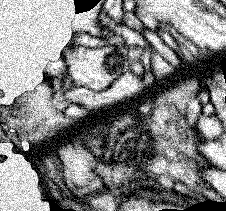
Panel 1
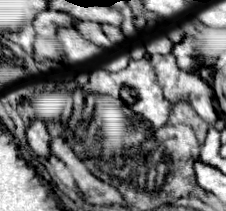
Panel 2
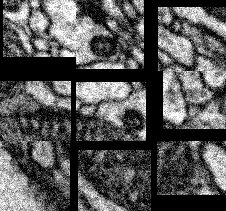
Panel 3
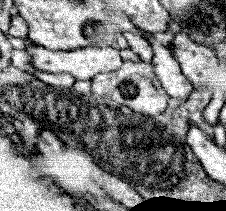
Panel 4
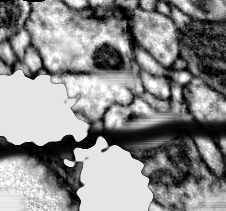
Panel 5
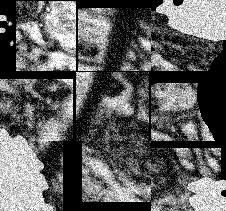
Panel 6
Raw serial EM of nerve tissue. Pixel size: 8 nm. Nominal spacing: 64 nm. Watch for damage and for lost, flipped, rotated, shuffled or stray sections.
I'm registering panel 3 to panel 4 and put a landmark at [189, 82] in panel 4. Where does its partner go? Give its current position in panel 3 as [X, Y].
[210, 91]

